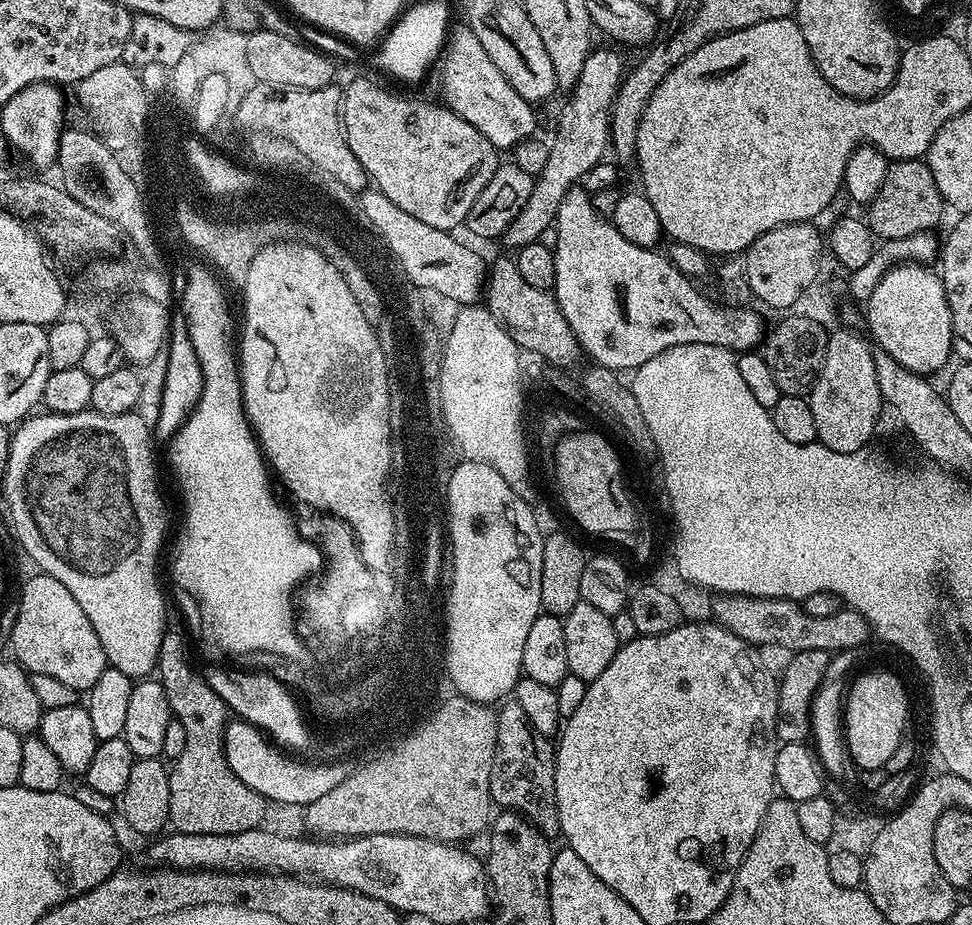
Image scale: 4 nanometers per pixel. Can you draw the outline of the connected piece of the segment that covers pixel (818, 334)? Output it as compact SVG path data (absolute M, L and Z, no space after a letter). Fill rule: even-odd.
M788 314L785 320L771 325L770 331L762 341L762 355L766 366L770 366L770 374L774 374L774 382L778 382L778 390L786 396L807 397L816 385L818 374L822 370L822 362L828 349L829 329L810 318Z

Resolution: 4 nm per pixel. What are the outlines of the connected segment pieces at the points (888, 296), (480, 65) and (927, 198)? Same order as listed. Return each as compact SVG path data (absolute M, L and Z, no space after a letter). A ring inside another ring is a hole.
M905 262L888 269L866 302L868 328L872 331L875 347L890 354L894 362L902 362L906 370L927 377L954 356L952 319L944 281L930 269L915 262Z
M467 26L453 27L448 33L447 43L442 51L444 69L440 76L444 79L443 103L451 108L458 118L470 122L482 138L486 138L497 150L513 150L523 140L533 139L536 132L536 111L533 105L506 82L502 70L494 66L490 54L478 42L478 34Z
M923 159L898 160L889 163L886 182L882 182L882 190L878 190L867 212L866 223L873 233L888 232L884 233L887 239L901 240L910 234L936 230L946 213L946 205L928 163Z

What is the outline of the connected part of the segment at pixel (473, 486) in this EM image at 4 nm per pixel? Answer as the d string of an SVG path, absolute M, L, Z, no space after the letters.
M461 459L459 463L460 465L454 470L452 468L446 476L446 485L451 489L451 497L446 502L446 532L450 537L450 552L452 548L450 562L456 564L456 582L452 592L450 611L451 667L455 679L450 684L459 695L465 696L467 700L477 700L480 704L492 706L503 701L507 697L504 695L507 692L509 695L522 678L522 650L526 650L526 637L530 634L530 626L534 626L536 619L542 615L540 599L542 598L542 550L545 533L540 532L540 524L536 521L535 514L532 513L533 505L518 494L514 494L514 490L510 490L510 482L506 482L506 478L502 478L502 474L494 470L494 466L481 460Z

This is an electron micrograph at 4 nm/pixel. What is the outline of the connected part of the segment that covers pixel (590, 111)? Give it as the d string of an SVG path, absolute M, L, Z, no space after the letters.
M600 46L589 52L586 66L582 66L582 74L578 74L578 82L567 93L568 101L560 112L556 133L548 144L549 158L546 166L534 177L532 193L526 206L522 206L522 210L508 227L506 241L508 240L512 250L537 243L542 230L555 225L558 208L566 190L581 183L584 175L594 170L594 166L601 163L609 151L608 124L612 121L612 99L616 97L620 81L626 75L626 64L624 68L619 54L606 47Z

